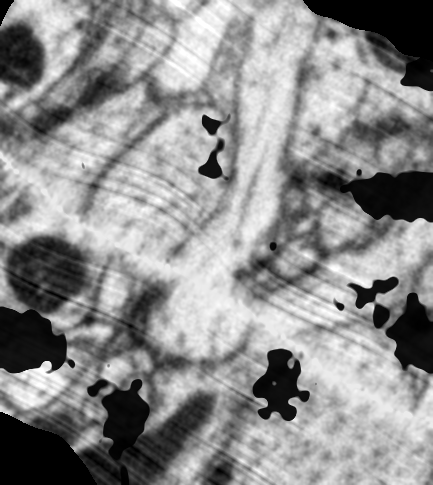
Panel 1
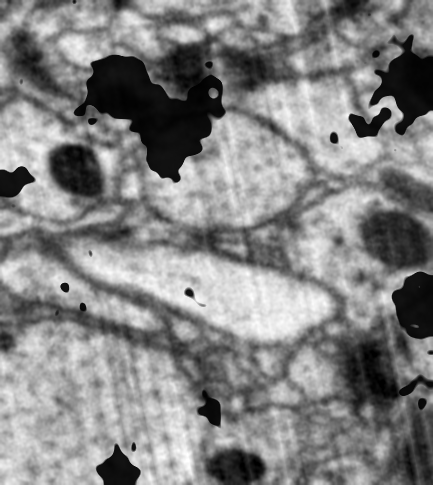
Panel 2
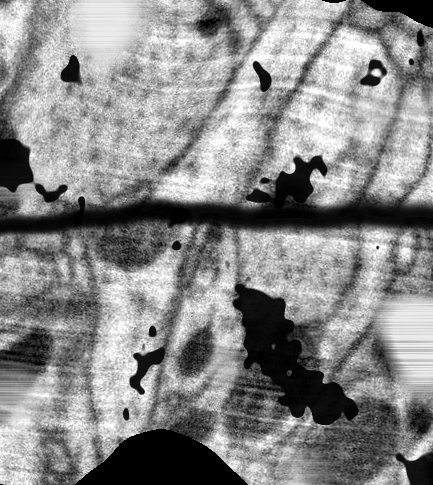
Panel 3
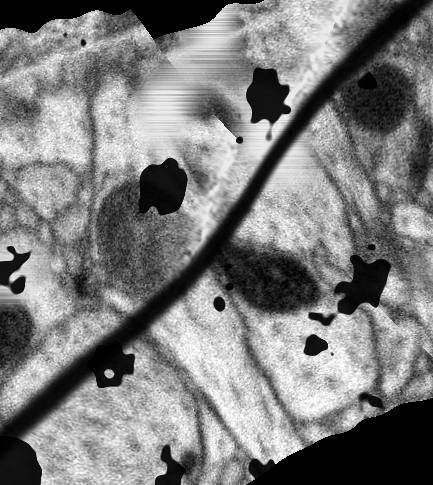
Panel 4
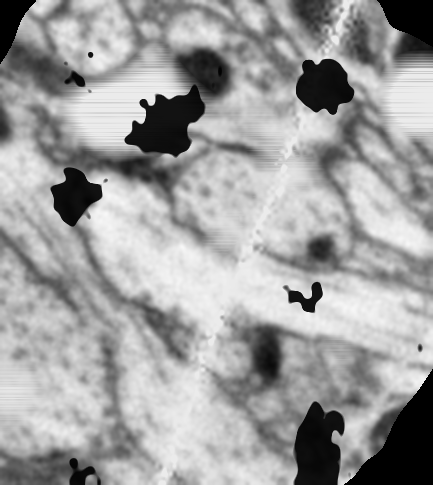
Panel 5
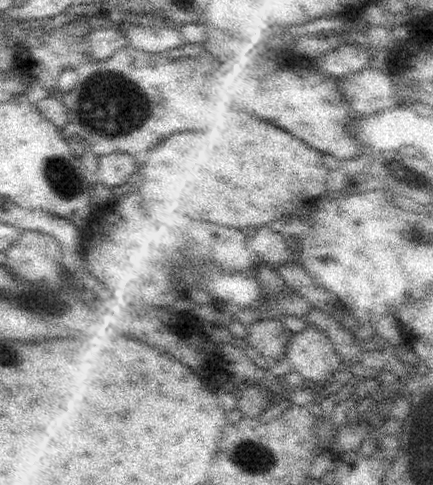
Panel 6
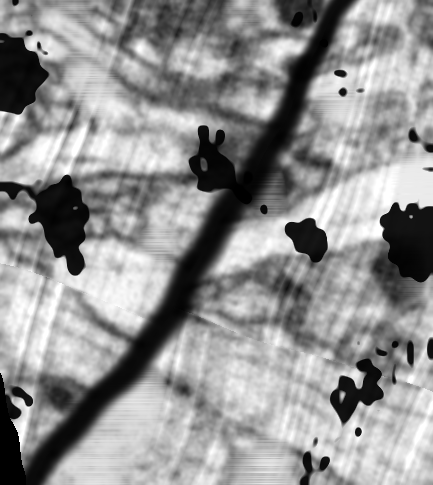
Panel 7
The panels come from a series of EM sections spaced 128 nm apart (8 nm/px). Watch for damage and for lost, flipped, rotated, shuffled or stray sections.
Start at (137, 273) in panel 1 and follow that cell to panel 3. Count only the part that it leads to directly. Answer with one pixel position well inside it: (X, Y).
(295, 242)

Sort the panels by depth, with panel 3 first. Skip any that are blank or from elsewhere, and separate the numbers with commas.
3, 4, 2, 6, 1, 5, 7

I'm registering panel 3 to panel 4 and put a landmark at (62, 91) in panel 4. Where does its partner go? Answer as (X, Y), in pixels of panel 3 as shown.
(61, 387)

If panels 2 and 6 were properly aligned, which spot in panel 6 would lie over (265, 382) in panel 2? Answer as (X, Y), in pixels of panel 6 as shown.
(269, 375)

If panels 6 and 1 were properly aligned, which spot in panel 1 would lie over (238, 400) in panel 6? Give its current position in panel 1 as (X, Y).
(353, 312)

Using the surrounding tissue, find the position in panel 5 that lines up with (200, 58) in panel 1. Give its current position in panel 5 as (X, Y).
(398, 239)

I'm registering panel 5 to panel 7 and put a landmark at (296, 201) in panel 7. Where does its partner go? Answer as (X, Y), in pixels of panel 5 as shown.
(325, 281)

